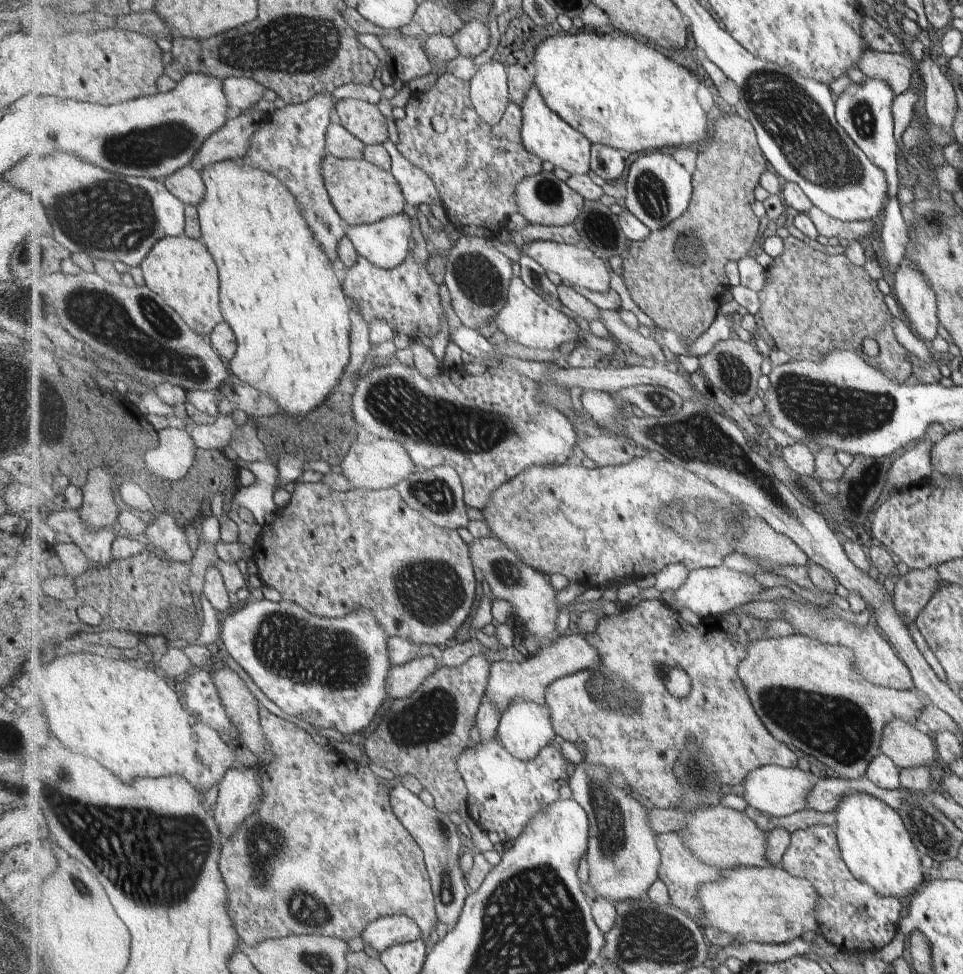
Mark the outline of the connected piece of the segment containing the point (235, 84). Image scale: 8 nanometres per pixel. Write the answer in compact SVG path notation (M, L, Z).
M243 76L225 79L225 96L233 110L248 110L263 99L266 89L255 78Z

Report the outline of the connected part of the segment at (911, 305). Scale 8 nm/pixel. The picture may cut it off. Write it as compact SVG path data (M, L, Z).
M902 258L894 273L893 290L895 301L900 306L905 324L920 339L935 336L935 294L927 284L927 278L905 258Z

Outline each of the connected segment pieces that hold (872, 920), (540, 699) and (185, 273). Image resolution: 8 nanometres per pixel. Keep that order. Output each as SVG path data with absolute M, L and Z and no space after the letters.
M817 824L813 828L796 830L791 835L791 846L784 854L782 866L795 877L807 878L819 894L815 907L818 928L829 943L840 951L877 951L893 938L895 926L901 912L901 901L893 896L877 896L873 886L860 881L849 870L845 862L837 836L832 826Z
M564 634L559 640L555 640L551 646L537 651L534 655L527 657L523 662L506 662L495 659L491 667L491 678L486 688L485 696L497 706L497 710L503 714L517 698L533 700L537 704L546 704L547 688L556 680L593 668L601 662L600 649L587 642L583 635Z
M184 234L163 238L153 246L153 250L145 257L145 260L140 264L140 268L146 285L153 292L162 296L167 304L174 308L197 334L209 338L215 327L219 323L225 322L225 316L223 316L220 306L220 272L216 260L203 241L189 238L189 235Z

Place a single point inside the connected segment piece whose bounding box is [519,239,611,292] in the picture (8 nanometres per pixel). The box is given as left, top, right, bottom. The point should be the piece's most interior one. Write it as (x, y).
(576, 264)

